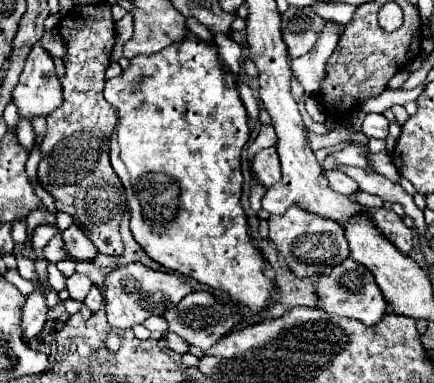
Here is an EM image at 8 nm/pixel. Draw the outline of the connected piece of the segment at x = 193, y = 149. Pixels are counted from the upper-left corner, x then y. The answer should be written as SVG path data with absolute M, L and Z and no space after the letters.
M186 32L184 42L180 44L172 44L164 50L160 50L156 56L134 56L130 60L130 66L116 78L106 80L104 84L104 96L108 98L108 102L118 110L118 124L114 129L110 139L110 161L112 167L126 190L126 198L128 198L128 212L130 212L130 230L136 238L136 242L144 248L144 252L158 264L166 266L172 272L178 272L182 276L194 278L196 282L202 282L214 290L222 290L224 294L230 296L230 300L234 304L246 306L252 312L260 312L264 310L274 296L274 282L270 278L266 278L266 274L262 272L266 260L260 254L258 248L252 246L250 236L248 236L248 220L246 214L240 206L240 192L242 192L242 170L240 170L240 154L244 144L250 138L250 128L248 128L248 112L238 96L238 86L234 76L230 74L230 70L218 59L218 52L215 45L206 44L206 42L198 42L200 38L194 32Z

